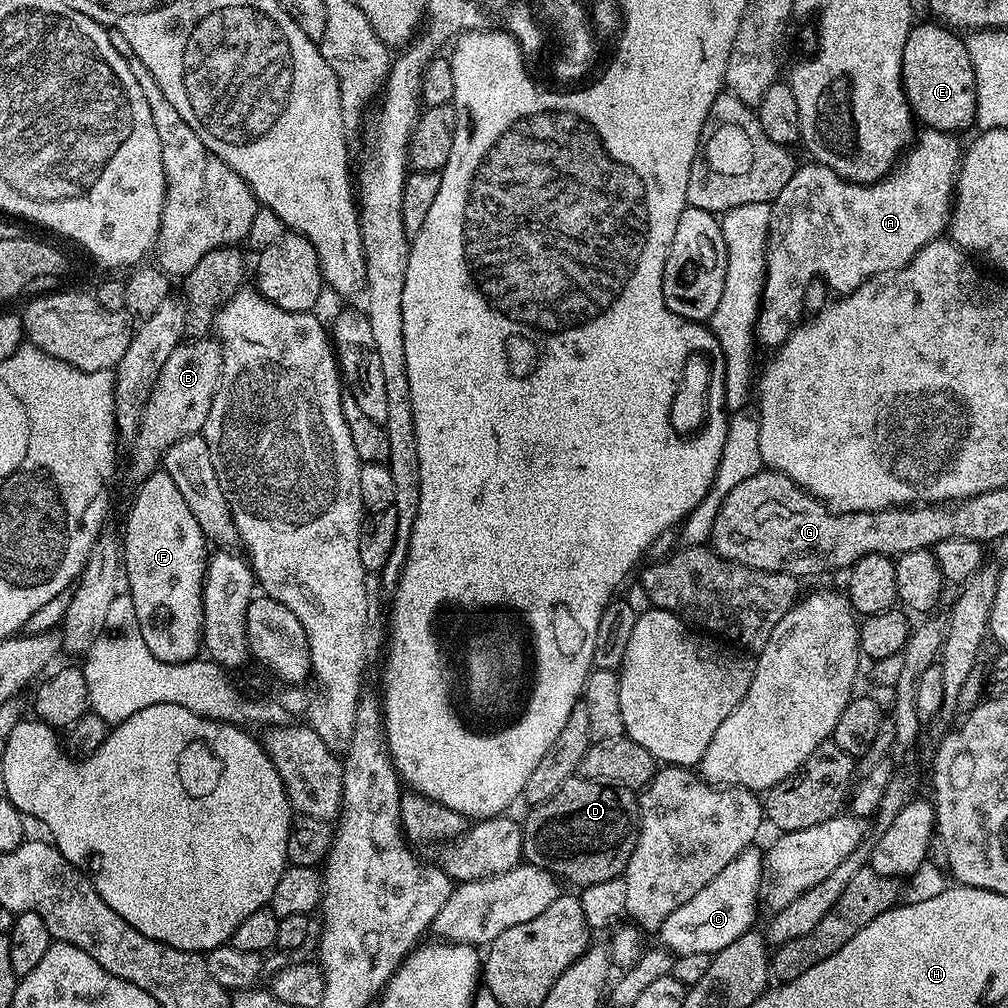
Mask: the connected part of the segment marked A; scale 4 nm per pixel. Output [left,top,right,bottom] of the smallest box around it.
[754,127,962,350]

